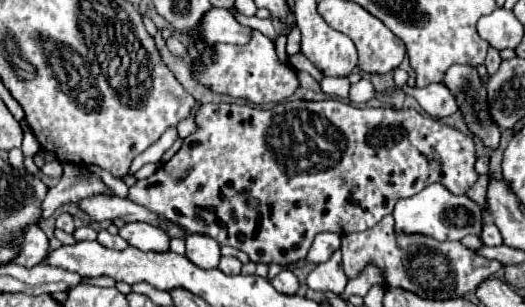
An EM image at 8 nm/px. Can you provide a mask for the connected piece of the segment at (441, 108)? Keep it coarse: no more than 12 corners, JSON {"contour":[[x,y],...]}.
{"contour":[[442,83],[421,89],[403,85],[434,119],[456,113],[456,99]]}

